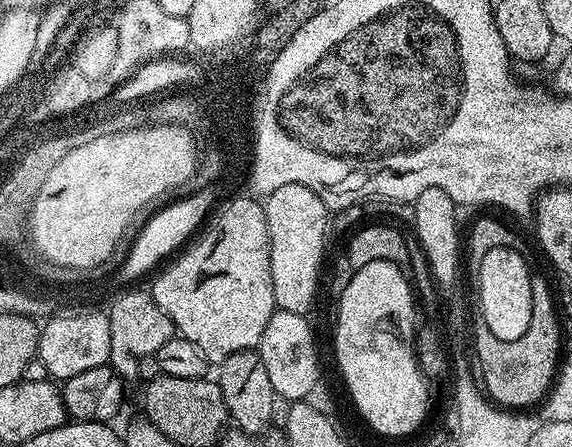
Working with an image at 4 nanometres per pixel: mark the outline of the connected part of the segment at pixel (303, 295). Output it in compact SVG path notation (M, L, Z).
M287 183L271 191L263 204L269 232L273 304L283 311L308 314L317 297L321 260L325 257L325 232L331 229L330 210L311 187L299 183Z

